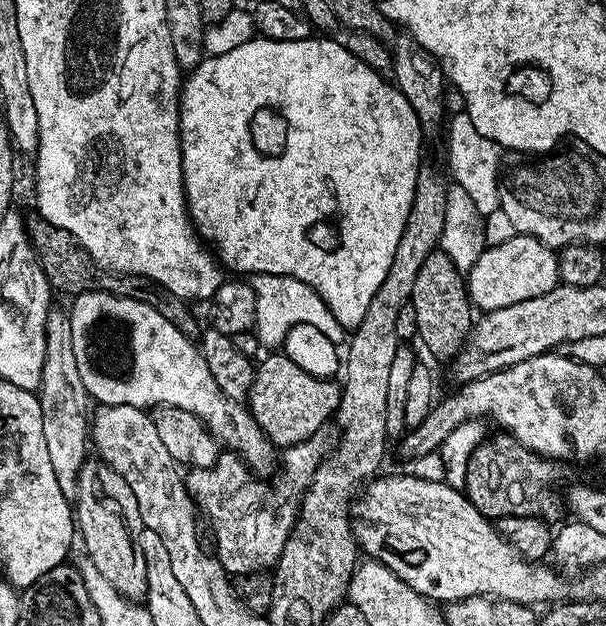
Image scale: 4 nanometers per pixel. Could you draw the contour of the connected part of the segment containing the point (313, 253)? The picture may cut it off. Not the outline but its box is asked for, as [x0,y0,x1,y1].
[179,35,424,331]

